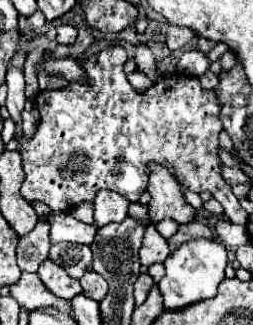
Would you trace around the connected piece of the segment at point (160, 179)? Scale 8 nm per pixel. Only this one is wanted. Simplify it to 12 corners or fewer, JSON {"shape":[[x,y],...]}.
{"shape":[[151,166],[149,218],[189,224],[195,208],[187,204],[175,176]]}

